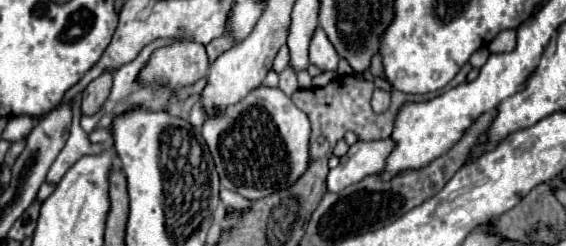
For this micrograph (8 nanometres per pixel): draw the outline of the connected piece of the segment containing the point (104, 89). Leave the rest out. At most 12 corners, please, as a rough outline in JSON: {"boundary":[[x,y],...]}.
{"boundary":[[112,69],[82,93],[82,113],[94,115],[112,89]]}

